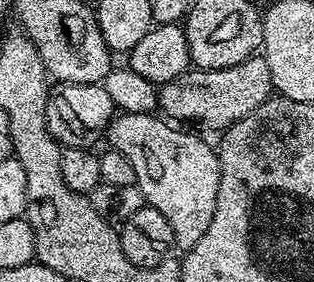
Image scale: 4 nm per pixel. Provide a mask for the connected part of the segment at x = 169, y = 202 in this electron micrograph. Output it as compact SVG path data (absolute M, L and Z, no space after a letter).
M151 112L116 113L107 128L106 137L109 142L111 138L113 149L133 164L135 185L141 188L144 203L157 208L157 212L169 220L176 247L186 252L201 240L201 236L205 236L213 221L219 187L219 155L212 143L210 146L205 139L186 134L183 131L186 129L155 116Z

